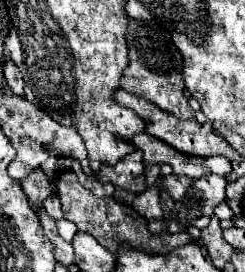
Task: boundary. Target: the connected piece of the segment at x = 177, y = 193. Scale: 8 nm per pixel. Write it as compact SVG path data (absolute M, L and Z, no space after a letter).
M169 175L169 177L165 177L165 189L169 191L169 195L173 197L173 201L181 201L183 197L185 197L185 193L187 193L187 189L189 189L189 185L193 183L193 179L191 177L185 177L185 175Z

